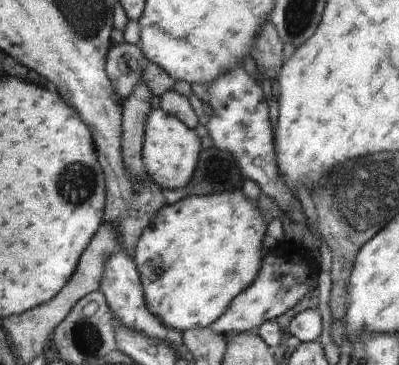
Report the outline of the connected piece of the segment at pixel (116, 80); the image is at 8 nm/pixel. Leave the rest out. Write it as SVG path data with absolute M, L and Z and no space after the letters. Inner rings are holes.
M123 41L115 44L109 54L108 74L123 102L137 90L147 62L140 45Z

